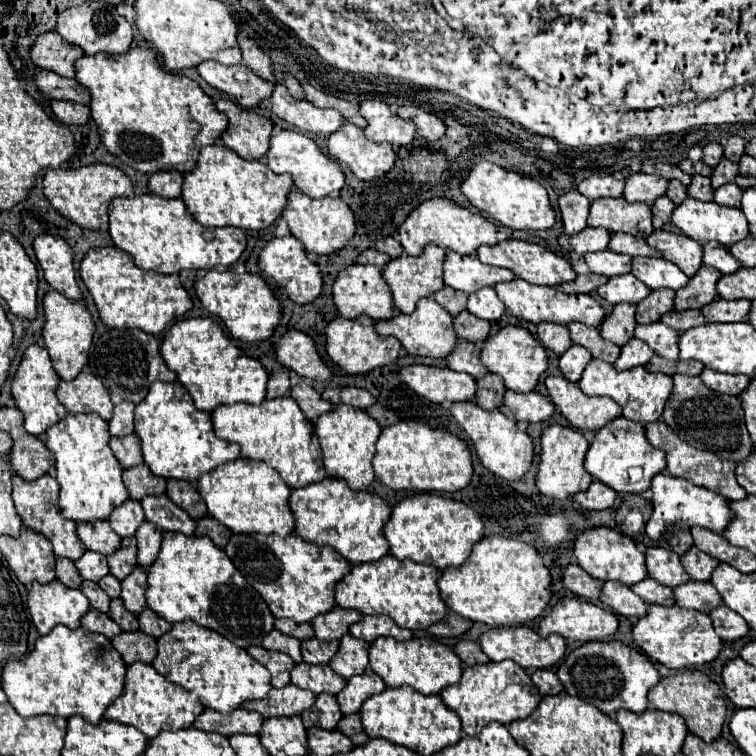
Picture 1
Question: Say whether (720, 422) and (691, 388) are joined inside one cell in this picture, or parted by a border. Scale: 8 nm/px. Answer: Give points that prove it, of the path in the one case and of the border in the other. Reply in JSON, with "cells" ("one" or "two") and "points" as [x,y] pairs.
{"cells":"one","points":[[708,405]]}

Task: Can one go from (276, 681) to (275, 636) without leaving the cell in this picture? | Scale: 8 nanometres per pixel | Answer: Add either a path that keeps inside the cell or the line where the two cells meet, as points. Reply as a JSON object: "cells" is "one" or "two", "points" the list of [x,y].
{"cells":"two","points":[[262,646],[268,650],[286,653],[296,664]]}

